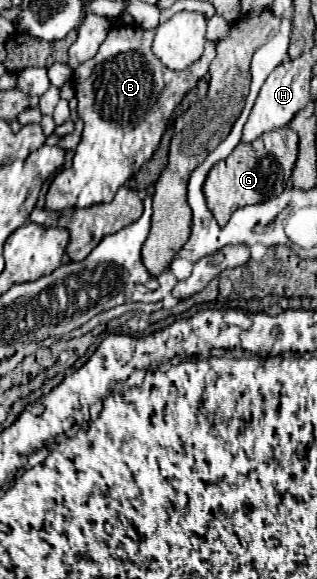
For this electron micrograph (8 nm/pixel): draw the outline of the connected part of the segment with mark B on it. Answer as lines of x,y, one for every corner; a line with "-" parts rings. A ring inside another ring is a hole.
115,24
109,30
109,36
103,40
99,52
93,60
87,60
73,72
73,88
77,92
77,114
83,118
85,128
79,146
75,148
73,164
71,168
65,168
57,172
53,178
45,208
51,212
61,212
65,208
87,208
101,202
111,202
113,194
119,186
123,186
155,152
159,146
159,140
167,128
167,120
175,106
183,100
183,96
197,86
197,82
207,74
211,60
215,58
215,42
205,44
203,56
193,62
189,68
181,72
167,70
159,58
151,52
151,40
153,40
153,28
143,30
131,24

